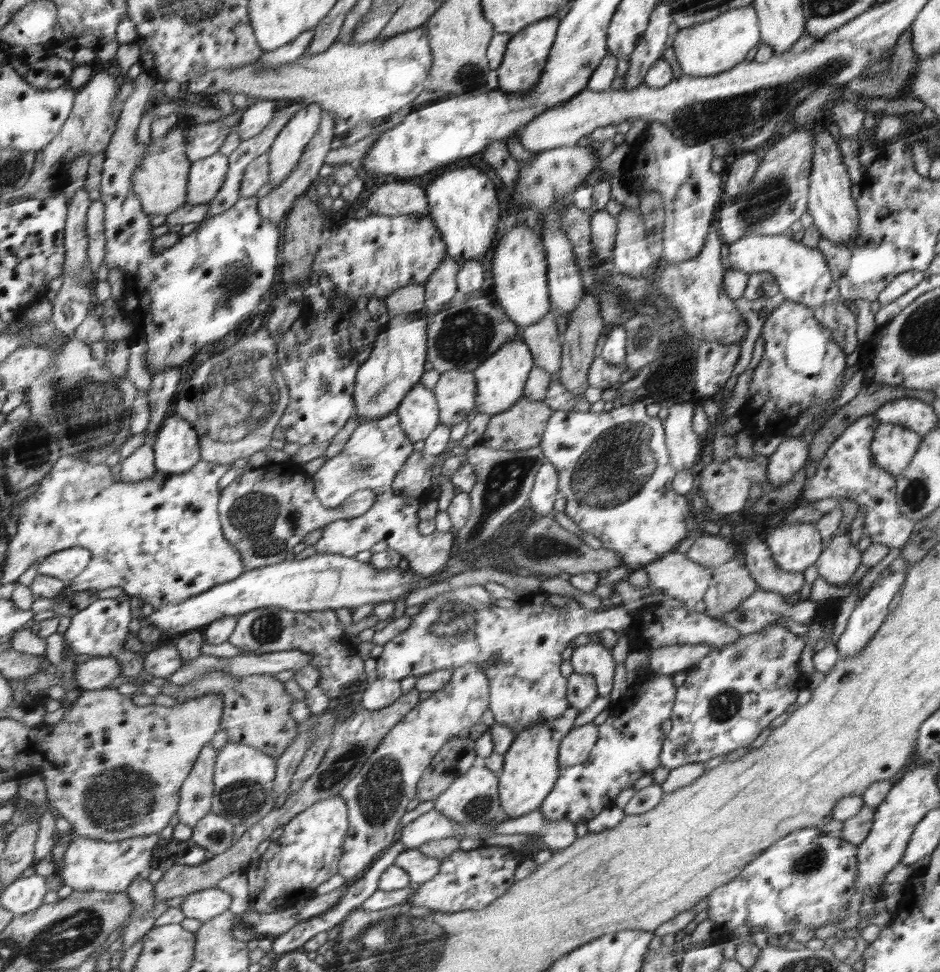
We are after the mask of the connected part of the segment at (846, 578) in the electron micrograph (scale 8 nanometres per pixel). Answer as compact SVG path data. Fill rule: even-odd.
M848 529L834 532L832 542L826 546L826 552L822 552L822 560L818 560L819 576L828 584L838 588L850 586L850 581L856 570L861 565L861 552L852 546L848 536Z

